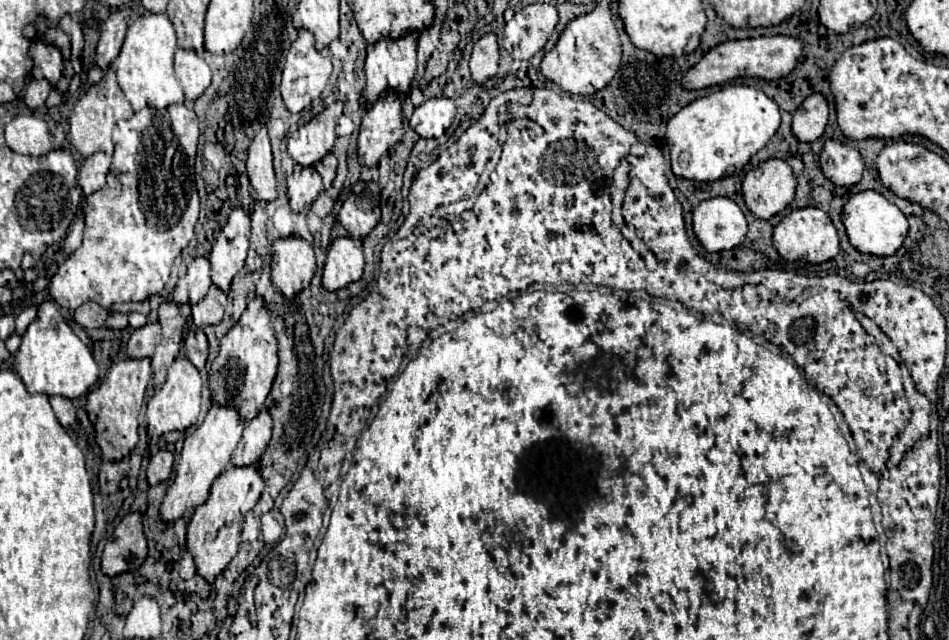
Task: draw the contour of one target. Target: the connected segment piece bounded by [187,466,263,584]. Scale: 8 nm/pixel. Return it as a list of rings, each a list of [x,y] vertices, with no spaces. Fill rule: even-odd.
[[[231,466],[213,482],[209,500],[205,504],[197,506],[193,518],[187,526],[187,550],[191,552],[191,556],[195,560],[197,574],[203,576],[209,584],[213,584],[215,578],[235,558],[237,546],[241,542],[241,526],[243,526],[245,514],[257,504],[261,492],[263,492],[263,480],[261,480],[257,468]]]

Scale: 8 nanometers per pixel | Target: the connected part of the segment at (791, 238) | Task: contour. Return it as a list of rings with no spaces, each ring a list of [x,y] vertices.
[[[797,208],[777,224],[773,232],[773,246],[785,260],[803,260],[811,264],[821,264],[839,254],[839,234],[825,210]]]

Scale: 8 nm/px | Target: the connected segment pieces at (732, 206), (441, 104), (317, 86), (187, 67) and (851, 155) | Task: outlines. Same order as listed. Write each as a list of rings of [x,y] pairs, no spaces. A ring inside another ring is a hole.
[[[717,196],[693,210],[693,230],[707,252],[723,252],[745,242],[747,220],[731,198]]]
[[[431,98],[425,100],[419,108],[415,108],[409,118],[411,130],[415,130],[421,138],[441,138],[445,130],[451,126],[457,110],[451,98]]]
[[[299,30],[297,40],[291,44],[291,50],[289,50],[289,56],[287,56],[287,62],[283,68],[283,82],[281,82],[281,96],[283,96],[283,102],[289,108],[289,112],[299,114],[315,98],[319,98],[323,88],[327,86],[329,76],[331,76],[331,60],[315,50],[315,40],[313,40],[311,32]]]
[[[183,48],[175,52],[175,76],[181,82],[185,100],[189,104],[195,102],[211,84],[211,70],[205,60],[199,58],[195,52]]]
[[[827,140],[821,154],[819,164],[823,174],[837,186],[853,186],[861,180],[865,170],[863,158],[855,148],[845,146],[839,140]]]

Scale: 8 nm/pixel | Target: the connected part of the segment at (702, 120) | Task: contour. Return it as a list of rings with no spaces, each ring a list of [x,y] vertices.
[[[727,86],[681,108],[667,126],[667,146],[675,176],[713,182],[747,166],[781,124],[779,106],[763,90],[753,86]]]

